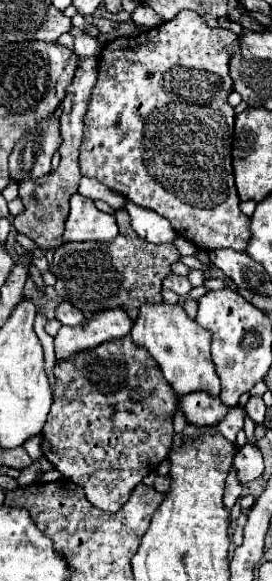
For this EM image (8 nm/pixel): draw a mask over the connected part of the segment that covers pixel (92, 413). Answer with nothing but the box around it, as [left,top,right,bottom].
[41,335,175,513]

